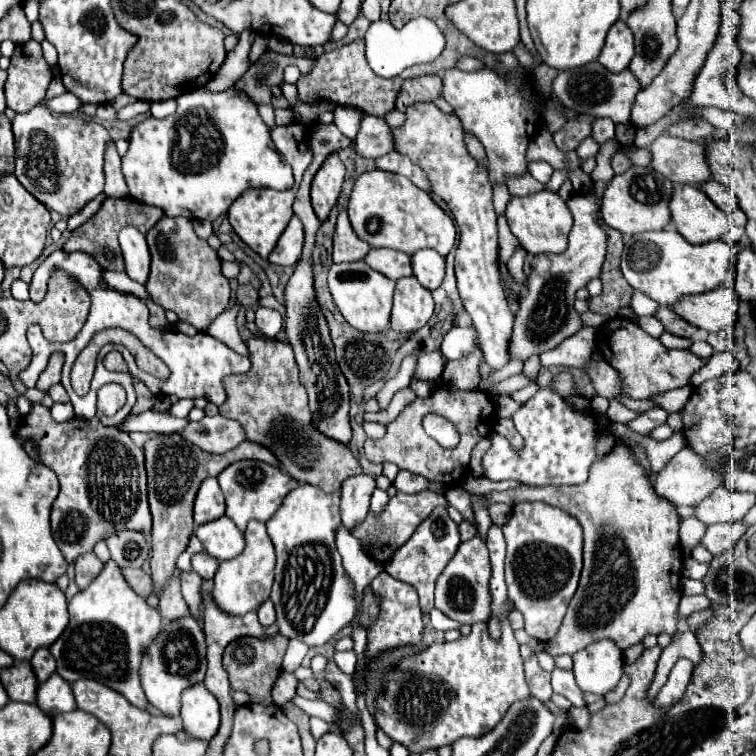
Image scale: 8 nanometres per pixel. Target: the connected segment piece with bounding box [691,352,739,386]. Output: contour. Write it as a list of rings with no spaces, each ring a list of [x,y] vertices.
[[[715,352],[707,360],[707,364],[691,376],[691,386],[699,386],[709,378],[717,378],[717,376],[723,376],[735,370],[739,370],[739,362],[733,358],[731,352]]]

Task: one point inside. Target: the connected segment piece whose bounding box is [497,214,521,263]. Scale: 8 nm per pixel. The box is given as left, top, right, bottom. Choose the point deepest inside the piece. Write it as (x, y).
(508, 244)

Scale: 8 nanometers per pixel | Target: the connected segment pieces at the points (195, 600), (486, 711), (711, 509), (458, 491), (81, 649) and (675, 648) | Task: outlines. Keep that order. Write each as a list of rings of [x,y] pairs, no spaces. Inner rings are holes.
[[[179,572],[179,582],[181,582],[181,592],[183,592],[183,598],[189,606],[189,612],[193,616],[199,614],[199,602],[201,602],[201,576],[197,576],[195,572]]]
[[[491,526],[487,548],[493,568],[491,614],[503,616],[501,638],[491,638],[487,624],[475,624],[469,636],[461,636],[455,642],[433,644],[425,652],[401,660],[385,678],[385,692],[379,698],[377,724],[391,740],[405,744],[411,752],[441,748],[461,736],[481,736],[503,718],[515,700],[529,698],[531,694],[523,676],[519,642],[515,640],[507,620],[507,586],[503,574],[505,538],[499,526]]]
[[[719,486],[695,508],[695,516],[707,526],[715,522],[737,522],[751,510],[753,504],[753,492],[729,492],[725,486]]]
[[[455,487],[448,489],[445,496],[448,503],[461,512],[463,519],[469,520],[477,528],[471,505],[471,495],[462,487]]]
[[[109,560],[103,572],[69,602],[71,620],[63,634],[51,644],[51,654],[57,660],[57,674],[75,682],[79,678],[97,680],[115,692],[121,692],[133,706],[145,710],[147,696],[141,688],[139,666],[145,648],[153,644],[161,632],[161,616],[157,608],[147,606],[145,598],[135,594],[123,580],[119,566]]]
[[[685,630],[677,640],[673,640],[661,654],[659,658],[659,664],[657,664],[657,672],[655,672],[655,678],[647,690],[647,700],[653,700],[655,694],[665,686],[665,680],[667,680],[673,664],[677,658],[689,658],[693,664],[699,664],[701,662],[701,646],[697,644],[697,638],[693,632]]]

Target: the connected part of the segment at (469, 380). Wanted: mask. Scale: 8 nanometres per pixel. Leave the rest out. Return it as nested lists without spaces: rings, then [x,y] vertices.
[[[477,346],[471,354],[459,360],[449,360],[443,370],[443,380],[451,380],[447,384],[453,384],[457,388],[473,388],[473,380],[481,380],[479,366],[483,362],[481,348]]]

